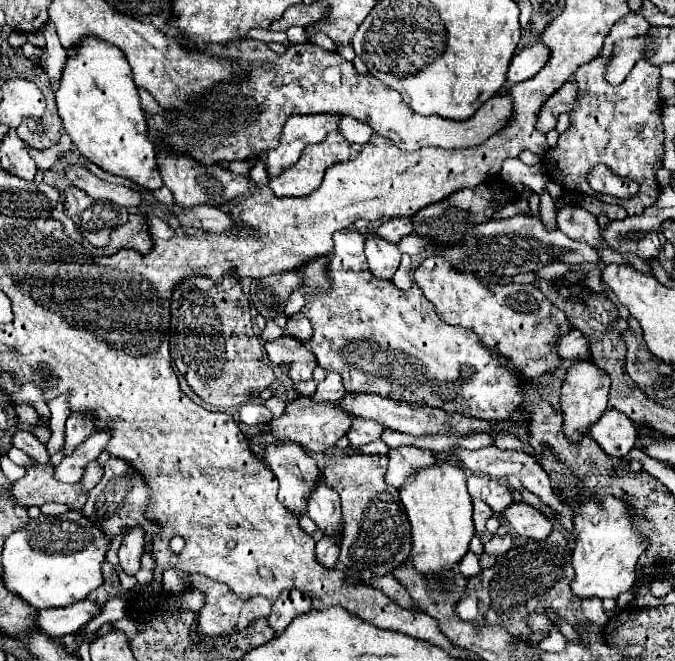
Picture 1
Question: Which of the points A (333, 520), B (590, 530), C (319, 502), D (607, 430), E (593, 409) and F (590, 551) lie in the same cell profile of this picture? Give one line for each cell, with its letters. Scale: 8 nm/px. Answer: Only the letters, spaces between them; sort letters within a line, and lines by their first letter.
A C
B F
D
E

